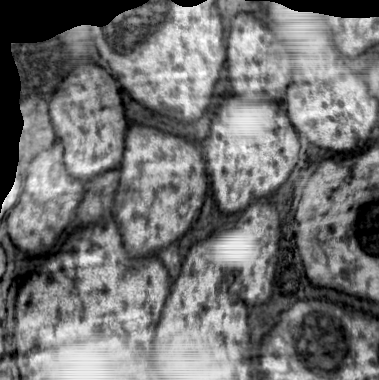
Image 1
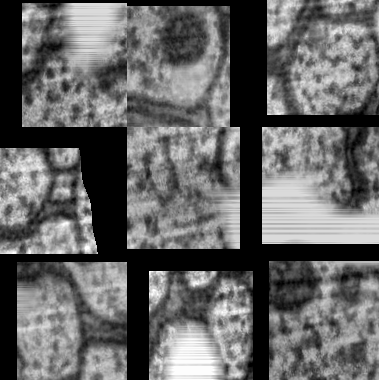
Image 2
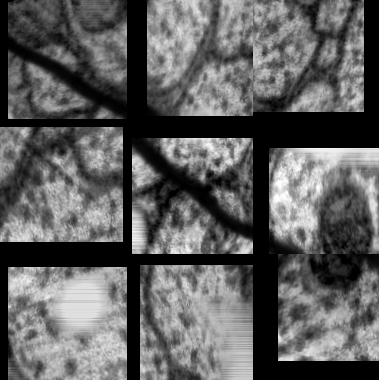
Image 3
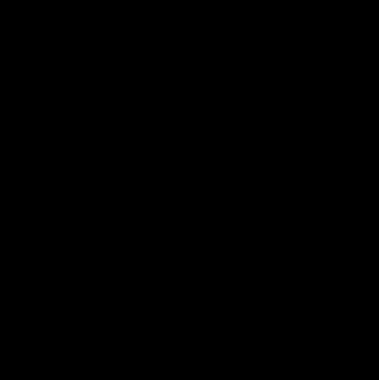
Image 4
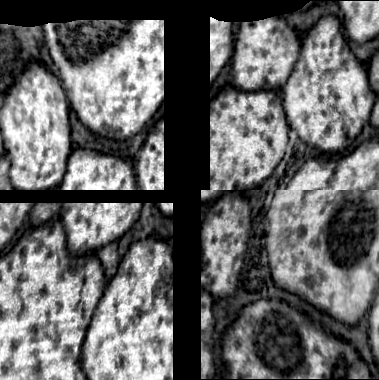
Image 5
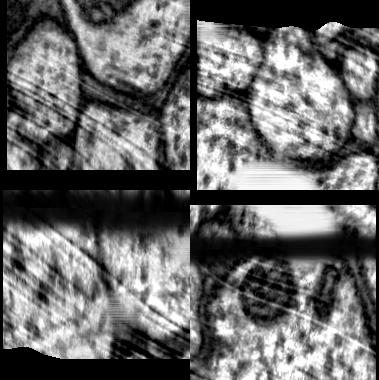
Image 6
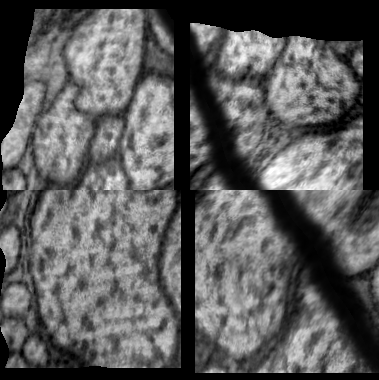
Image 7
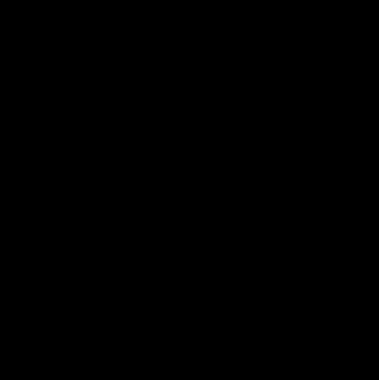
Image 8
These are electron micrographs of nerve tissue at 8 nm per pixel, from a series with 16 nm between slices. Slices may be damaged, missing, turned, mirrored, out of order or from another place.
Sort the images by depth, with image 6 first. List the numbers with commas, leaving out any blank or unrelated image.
6, 7, 2, 5, 1, 3

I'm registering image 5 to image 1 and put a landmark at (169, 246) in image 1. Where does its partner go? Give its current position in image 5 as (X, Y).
(108, 246)

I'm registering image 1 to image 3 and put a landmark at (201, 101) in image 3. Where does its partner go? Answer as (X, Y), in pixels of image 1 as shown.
(230, 140)

